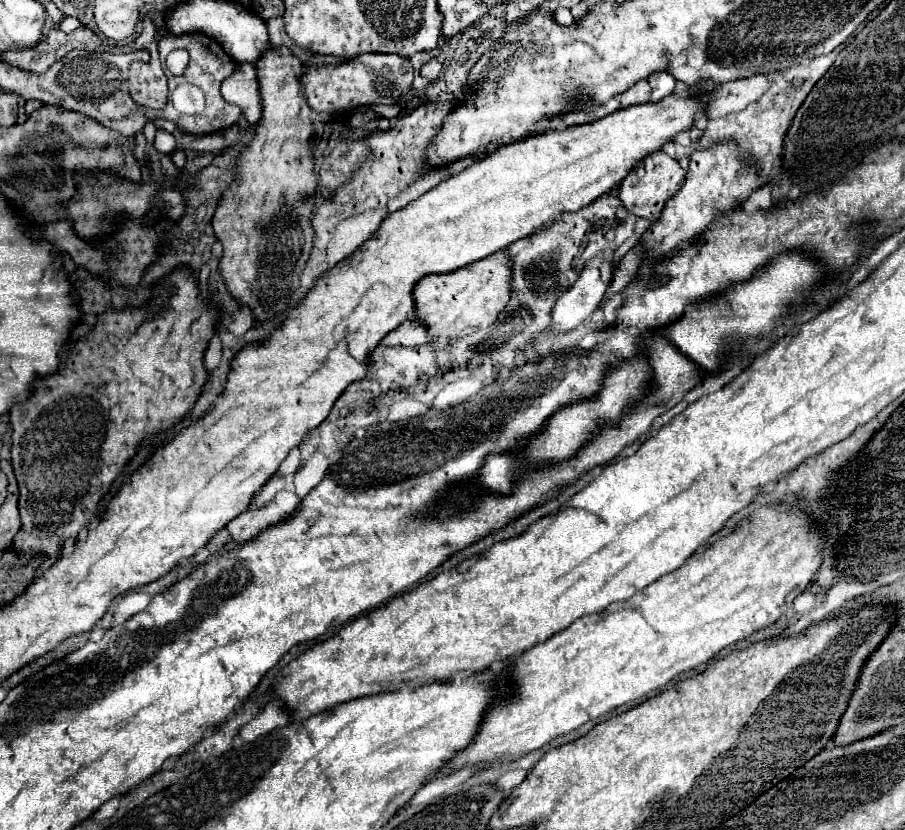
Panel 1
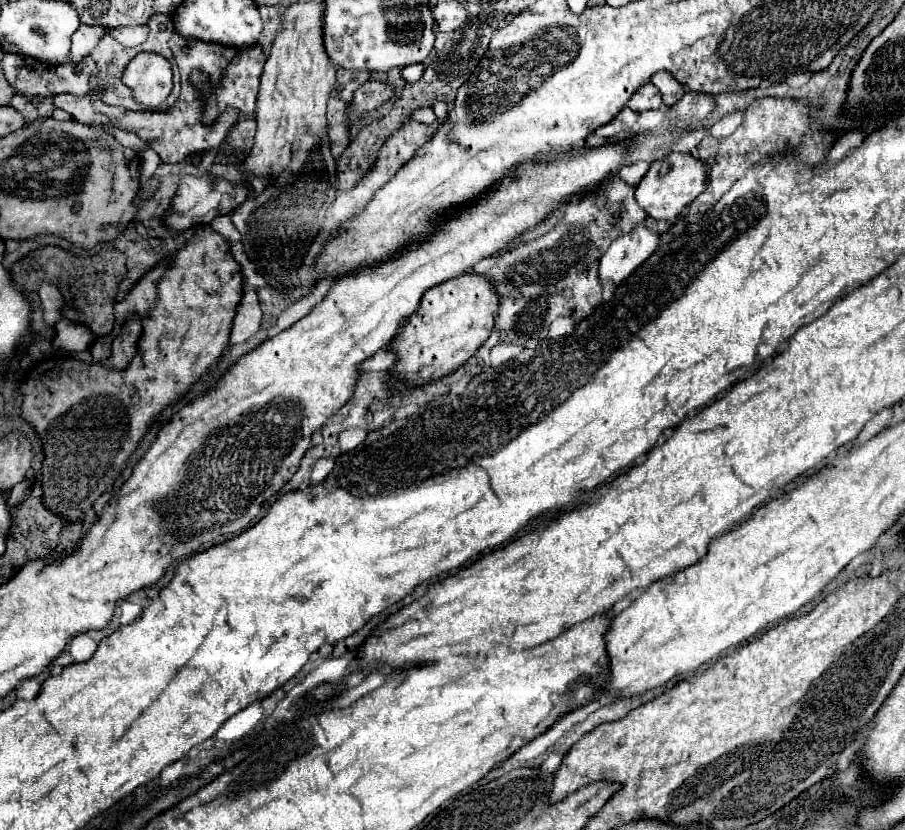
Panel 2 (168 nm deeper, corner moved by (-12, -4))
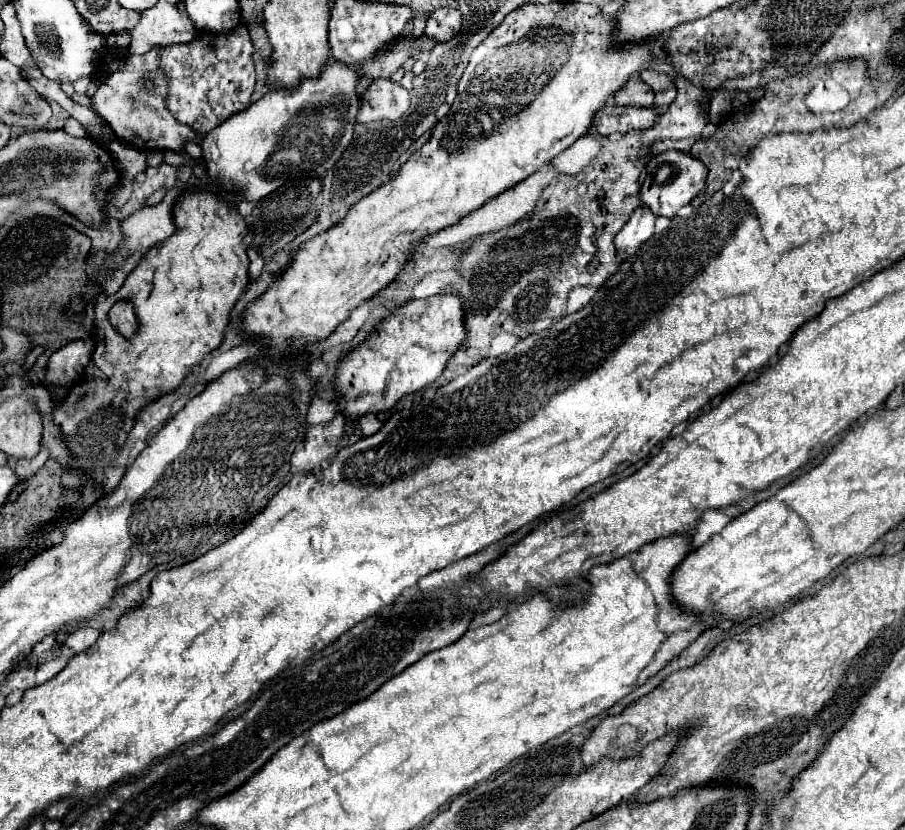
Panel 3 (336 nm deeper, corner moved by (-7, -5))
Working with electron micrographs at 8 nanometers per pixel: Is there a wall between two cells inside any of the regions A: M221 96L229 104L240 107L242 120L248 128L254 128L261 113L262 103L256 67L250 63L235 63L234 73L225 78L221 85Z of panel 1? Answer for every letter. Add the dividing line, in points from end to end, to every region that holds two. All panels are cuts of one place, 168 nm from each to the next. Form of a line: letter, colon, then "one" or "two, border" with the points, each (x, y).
A: one

